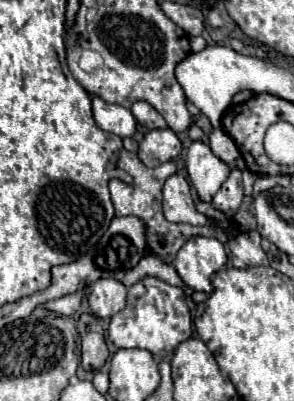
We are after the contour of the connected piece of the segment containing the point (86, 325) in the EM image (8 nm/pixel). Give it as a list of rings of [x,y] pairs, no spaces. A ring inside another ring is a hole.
[[[80,316],[78,334],[82,338],[82,366],[84,370],[100,370],[108,358],[108,346],[104,338],[104,328],[94,316]]]

